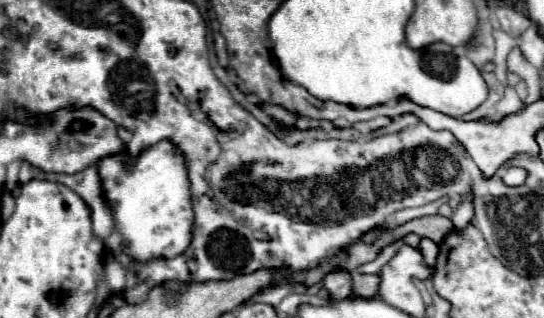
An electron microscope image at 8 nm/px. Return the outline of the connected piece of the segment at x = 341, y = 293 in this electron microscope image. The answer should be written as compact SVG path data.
M331 272L331 274L327 274L323 278L323 286L337 300L345 300L345 298L351 296L351 276L347 272Z

